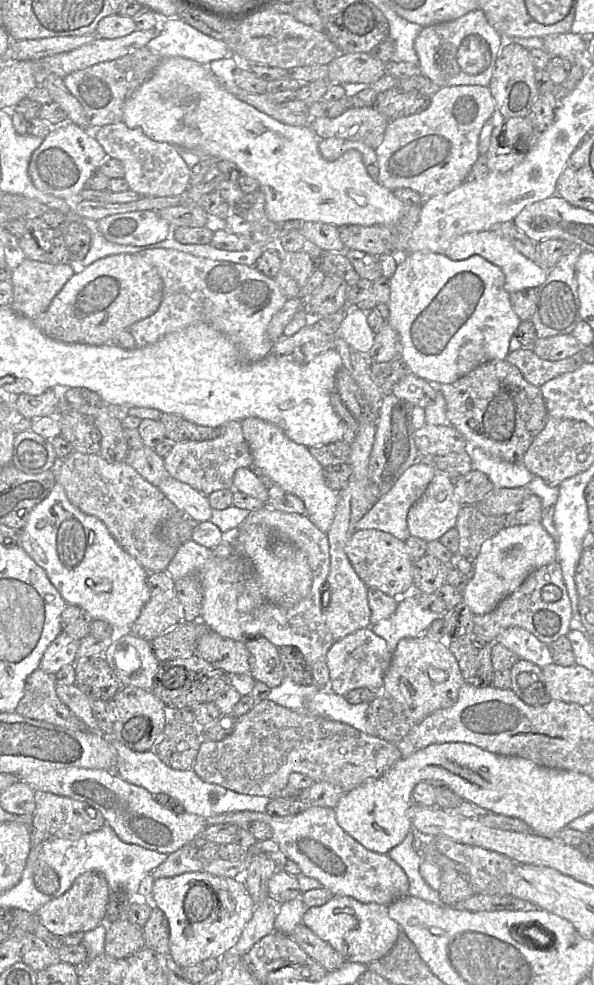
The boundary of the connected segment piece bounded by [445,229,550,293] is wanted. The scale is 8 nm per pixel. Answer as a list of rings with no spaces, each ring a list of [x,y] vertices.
[[[494,229],[463,234],[454,239],[445,255],[451,260],[465,260],[473,255],[479,255],[488,262],[498,266],[505,276],[504,289],[508,293],[524,289],[537,288],[544,283],[548,272],[534,261],[520,253],[506,238]]]

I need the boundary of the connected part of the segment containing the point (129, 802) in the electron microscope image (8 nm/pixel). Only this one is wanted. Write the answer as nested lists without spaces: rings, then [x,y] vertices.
[[[78,767],[53,770],[35,770],[28,775],[17,777],[34,791],[51,792],[88,804],[98,810],[118,838],[127,844],[169,855],[181,849],[208,826],[206,818],[182,813],[175,814],[156,803],[152,794],[144,788],[122,780],[115,772],[92,770]]]

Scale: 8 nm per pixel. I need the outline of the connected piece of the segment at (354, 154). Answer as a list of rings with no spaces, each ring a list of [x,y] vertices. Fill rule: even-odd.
[[[162,58],[161,63],[155,70],[153,76],[144,82],[126,101],[123,111],[123,122],[130,129],[141,130],[145,136],[154,141],[166,142],[176,146],[178,149],[188,150],[196,154],[199,158],[208,157],[213,161],[228,160],[235,163],[243,174],[250,176],[259,182],[260,188],[258,190],[261,190],[264,193],[266,199],[266,216],[270,221],[275,223],[283,223],[288,220],[301,220],[303,222],[332,224],[339,228],[346,225],[397,225],[407,208],[406,205],[394,195],[393,191],[382,186],[378,180],[373,179],[369,175],[364,165],[362,154],[359,151],[354,149],[347,150],[335,161],[324,159],[319,151],[320,139],[316,136],[309,125],[292,126],[279,122],[228,92],[221,82],[211,73],[208,65],[200,64],[187,58]]]

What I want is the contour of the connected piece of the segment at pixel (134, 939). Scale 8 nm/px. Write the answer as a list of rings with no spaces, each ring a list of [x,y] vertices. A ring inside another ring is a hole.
[[[127,918],[107,923],[104,953],[115,959],[127,958],[144,948],[143,929]]]

